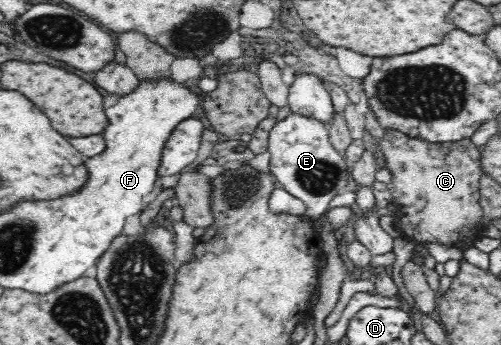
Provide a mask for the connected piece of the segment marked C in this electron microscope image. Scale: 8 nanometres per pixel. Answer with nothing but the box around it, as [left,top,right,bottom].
[380,129,484,245]

